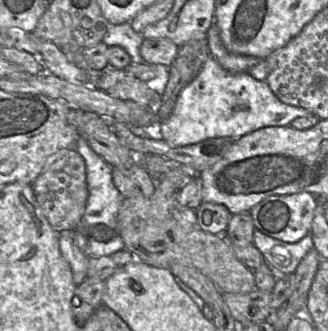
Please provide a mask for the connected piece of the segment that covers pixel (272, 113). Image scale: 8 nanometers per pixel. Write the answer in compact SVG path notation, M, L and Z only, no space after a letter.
M210 56L195 79L179 93L172 114L161 122L161 135L162 140L172 147L183 147L211 138L237 139L264 127L289 126L294 119L308 117L309 115L311 113L302 107L292 106L280 101L266 81L256 80L247 72L228 72L220 66L213 56Z

